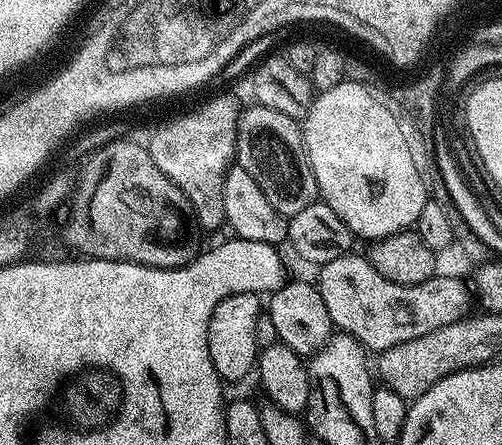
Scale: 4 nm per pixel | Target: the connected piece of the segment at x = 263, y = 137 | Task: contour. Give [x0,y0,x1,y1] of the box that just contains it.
[235,105,319,217]

